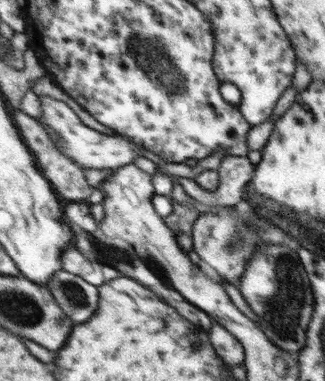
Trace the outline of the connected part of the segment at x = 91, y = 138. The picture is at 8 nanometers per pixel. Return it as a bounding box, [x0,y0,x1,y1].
[39,97,143,169]

